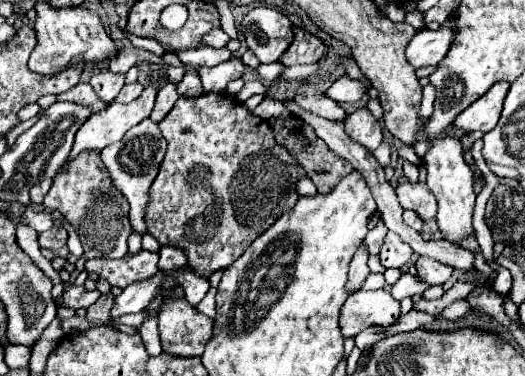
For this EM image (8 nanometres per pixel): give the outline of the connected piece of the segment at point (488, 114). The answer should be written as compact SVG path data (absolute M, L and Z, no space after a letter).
M505 81L495 83L487 91L487 95L483 95L479 101L475 101L471 107L467 107L463 113L459 113L455 117L453 127L461 129L465 133L469 133L469 131L491 131L499 121L507 89L509 89L509 83L505 83Z

